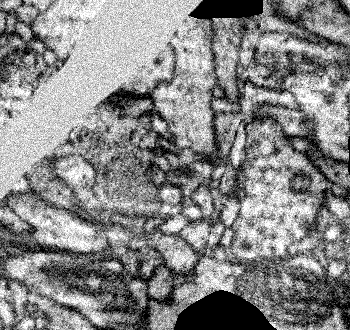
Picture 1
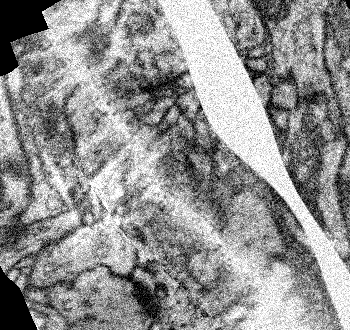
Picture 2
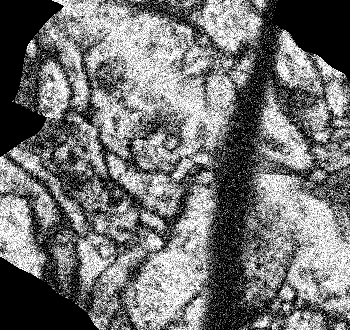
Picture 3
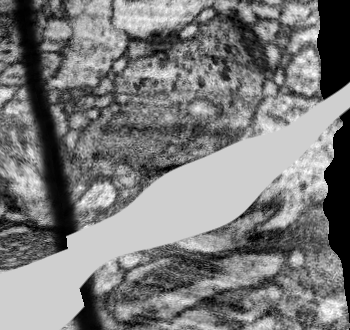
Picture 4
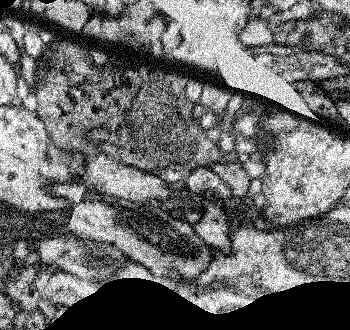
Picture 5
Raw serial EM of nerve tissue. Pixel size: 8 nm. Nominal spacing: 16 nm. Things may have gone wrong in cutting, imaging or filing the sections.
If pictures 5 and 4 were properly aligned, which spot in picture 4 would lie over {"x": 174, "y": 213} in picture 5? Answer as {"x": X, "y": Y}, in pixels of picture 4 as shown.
{"x": 148, "y": 260}

